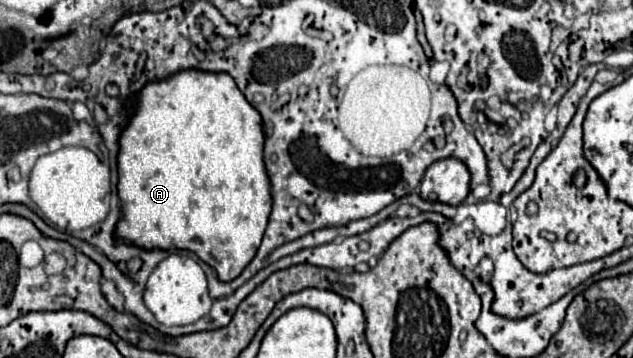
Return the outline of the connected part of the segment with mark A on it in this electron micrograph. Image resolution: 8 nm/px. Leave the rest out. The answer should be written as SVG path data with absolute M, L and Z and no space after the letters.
M180 71L168 79L148 83L136 99L136 113L130 117L130 125L124 129L120 137L120 153L118 153L118 195L122 201L122 219L116 227L116 235L128 243L146 247L146 249L188 249L196 253L204 263L216 269L220 281L236 279L244 267L254 259L258 245L262 241L264 229L268 225L268 217L272 211L272 197L270 197L270 181L266 175L264 159L264 131L260 113L246 101L246 97L236 87L234 79L228 73L204 73L204 71Z

